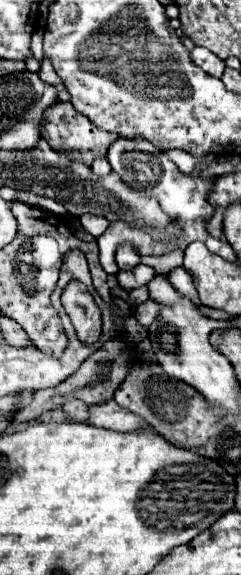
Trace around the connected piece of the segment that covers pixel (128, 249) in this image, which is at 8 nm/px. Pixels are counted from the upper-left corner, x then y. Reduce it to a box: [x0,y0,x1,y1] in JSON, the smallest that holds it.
[116,244,140,270]

